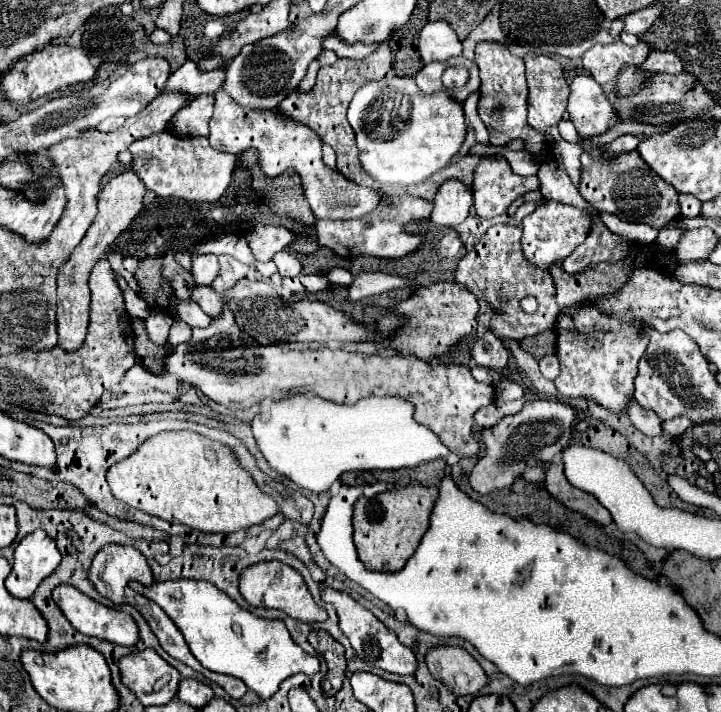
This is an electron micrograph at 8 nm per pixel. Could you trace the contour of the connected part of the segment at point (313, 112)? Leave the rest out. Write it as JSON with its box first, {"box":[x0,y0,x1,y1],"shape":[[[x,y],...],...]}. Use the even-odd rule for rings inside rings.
{"box":[296,36,392,188],"shape":[[[330,36],[328,42],[322,42],[322,48],[324,50],[334,50],[338,56],[350,56],[350,58],[338,58],[336,64],[320,68],[316,84],[314,84],[314,88],[310,92],[300,94],[296,90],[296,116],[300,114],[298,122],[308,126],[308,128],[312,128],[312,130],[316,130],[316,134],[322,138],[322,142],[334,148],[334,152],[338,156],[340,174],[344,174],[352,182],[362,182],[366,178],[366,184],[370,184],[372,188],[378,188],[378,184],[374,180],[370,180],[368,176],[362,174],[362,168],[360,168],[360,162],[358,162],[356,142],[354,142],[354,130],[346,122],[346,110],[348,110],[348,104],[350,104],[354,92],[362,84],[382,78],[392,68],[392,64],[390,64],[390,60],[392,60],[390,48],[388,48],[388,44],[382,44],[380,48],[376,48],[372,52],[372,46],[362,46],[362,44],[344,46],[344,42],[338,42],[338,38],[332,38],[332,36]],[[354,58],[362,58],[362,60],[354,60]]]}

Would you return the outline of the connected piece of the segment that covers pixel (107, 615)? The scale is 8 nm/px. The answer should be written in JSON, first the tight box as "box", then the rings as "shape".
{"box":[52,584,138,646],"shape":[[[62,584],[62,586],[54,588],[52,590],[52,600],[58,604],[62,614],[68,618],[68,622],[80,634],[94,636],[94,638],[100,638],[100,640],[106,640],[106,642],[112,642],[112,644],[120,644],[120,646],[134,646],[138,642],[138,626],[126,612],[106,608],[106,606],[94,602],[92,598],[88,598],[86,594],[82,594],[80,590],[76,590],[74,586]]]}

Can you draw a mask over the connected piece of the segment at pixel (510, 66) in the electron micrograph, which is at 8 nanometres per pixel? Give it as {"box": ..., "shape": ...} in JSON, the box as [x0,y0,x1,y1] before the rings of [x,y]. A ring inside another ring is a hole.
{"box":[474,42,546,154],"shape":[[[478,42],[476,52],[474,52],[474,60],[480,68],[480,102],[478,102],[478,112],[480,118],[484,120],[488,132],[490,132],[490,142],[494,146],[504,146],[514,138],[522,138],[526,142],[526,150],[530,150],[532,154],[540,154],[546,148],[546,138],[538,132],[534,132],[528,122],[526,122],[526,96],[528,96],[528,88],[526,88],[526,76],[524,76],[524,62],[522,58],[514,56],[506,44],[500,42]],[[500,106],[502,118],[492,118],[492,110]]]}

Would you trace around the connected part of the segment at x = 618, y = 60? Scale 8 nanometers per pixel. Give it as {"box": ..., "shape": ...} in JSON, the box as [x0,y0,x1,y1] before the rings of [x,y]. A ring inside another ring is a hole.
{"box":[582,40,650,84],"shape":[[[618,40],[612,44],[596,44],[594,48],[590,48],[582,56],[582,66],[594,76],[598,84],[606,84],[616,78],[618,70],[624,64],[642,64],[648,54],[650,48],[646,44],[630,48]]]}

